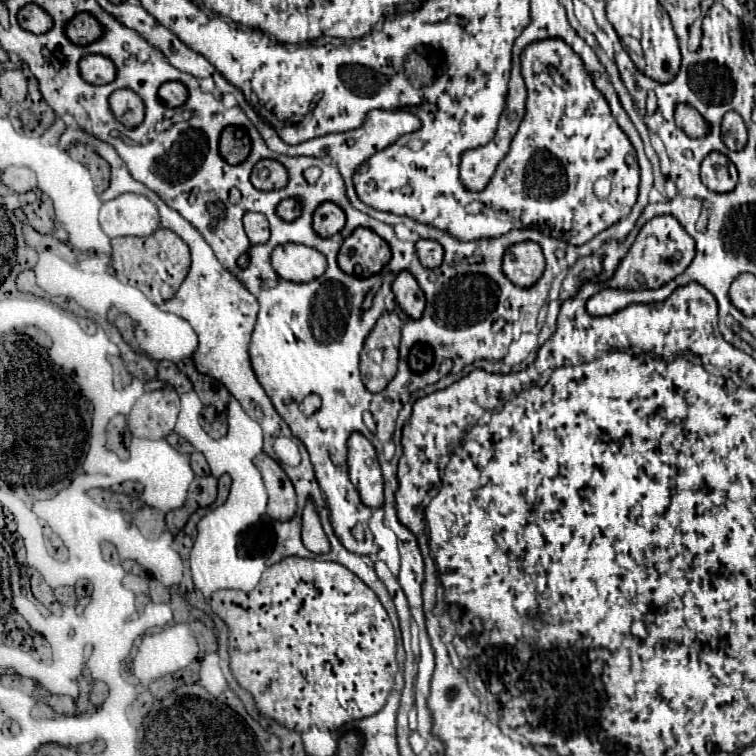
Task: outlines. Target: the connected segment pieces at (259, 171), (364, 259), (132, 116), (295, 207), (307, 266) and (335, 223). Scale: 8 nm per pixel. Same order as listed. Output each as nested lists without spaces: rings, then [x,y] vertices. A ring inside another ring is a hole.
[[[259,160],[251,172],[251,184],[257,190],[279,190],[287,184],[287,170],[277,160]]]
[[[357,228],[349,238],[345,238],[337,264],[343,272],[353,274],[353,266],[363,266],[363,276],[377,274],[391,260],[391,250],[383,238],[379,238],[369,228]]]
[[[129,88],[115,90],[109,96],[109,106],[113,116],[127,128],[135,128],[143,122],[143,116],[145,116],[143,100]]]
[[[287,198],[287,200],[281,200],[277,204],[277,216],[285,222],[293,222],[295,218],[301,216],[301,204],[293,198]]]
[[[303,244],[277,246],[271,254],[271,262],[273,270],[289,282],[311,282],[327,268],[325,256],[319,250]]]
[[[323,202],[313,214],[313,230],[321,238],[331,238],[345,226],[343,210],[333,202]]]

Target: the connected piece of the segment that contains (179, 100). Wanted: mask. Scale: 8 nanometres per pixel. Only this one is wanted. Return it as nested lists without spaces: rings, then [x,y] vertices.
[[[165,82],[159,88],[159,98],[169,108],[179,108],[187,100],[187,88],[181,82]]]

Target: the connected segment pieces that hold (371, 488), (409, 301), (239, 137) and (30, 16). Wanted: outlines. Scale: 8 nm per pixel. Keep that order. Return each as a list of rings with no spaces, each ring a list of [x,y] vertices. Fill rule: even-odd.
[[[351,434],[349,438],[349,478],[357,492],[361,494],[361,502],[369,508],[381,508],[383,506],[383,476],[377,462],[377,452],[373,444],[361,436]]]
[[[401,272],[395,282],[391,284],[391,290],[395,294],[395,300],[399,308],[413,320],[421,318],[423,308],[425,308],[425,294],[419,288],[417,280],[409,272]]]
[[[227,126],[221,132],[219,152],[229,164],[241,164],[251,150],[251,140],[245,128],[241,126]]]
[[[25,4],[17,12],[17,22],[21,28],[25,28],[33,34],[43,34],[43,32],[51,30],[51,26],[53,26],[51,16],[43,8],[39,8],[37,4]]]

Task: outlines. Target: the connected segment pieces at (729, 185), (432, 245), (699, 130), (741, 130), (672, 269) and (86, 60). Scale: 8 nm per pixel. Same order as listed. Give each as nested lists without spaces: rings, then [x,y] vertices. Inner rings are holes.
[[[711,152],[701,162],[701,182],[713,192],[731,192],[737,184],[737,168],[721,152]]]
[[[417,240],[417,254],[425,268],[439,268],[443,260],[443,248],[435,240]]]
[[[687,104],[677,106],[675,122],[691,138],[701,138],[707,134],[707,122],[703,120],[703,116],[695,108],[691,108]]]
[[[727,112],[721,122],[721,138],[729,150],[743,150],[747,144],[747,128],[737,112]]]
[[[657,216],[641,228],[635,244],[631,246],[629,254],[625,256],[625,258],[633,260],[637,286],[621,286],[621,290],[643,290],[643,288],[655,290],[655,288],[661,288],[663,284],[671,282],[681,272],[685,272],[685,268],[691,264],[693,256],[695,256],[695,242],[679,226],[679,222],[673,216]]]
[[[87,54],[79,60],[79,72],[89,84],[109,84],[115,78],[115,64],[99,54]]]

